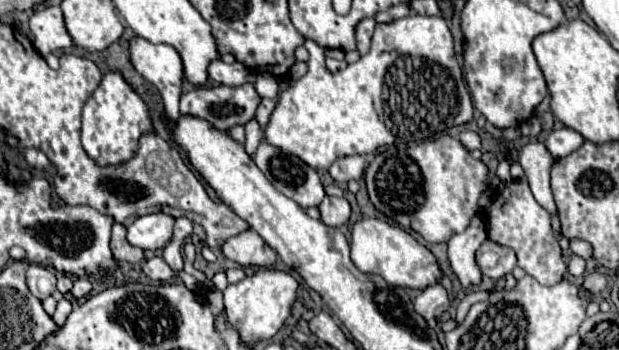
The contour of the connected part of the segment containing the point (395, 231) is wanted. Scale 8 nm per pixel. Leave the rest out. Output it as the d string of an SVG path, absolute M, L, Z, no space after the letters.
M366 217L352 225L352 237L350 237L350 257L352 263L364 271L364 273L378 273L382 275L390 285L398 287L410 287L410 289L426 289L434 285L440 277L440 267L436 257L420 245L408 231L404 231L398 225L390 225L386 221Z

